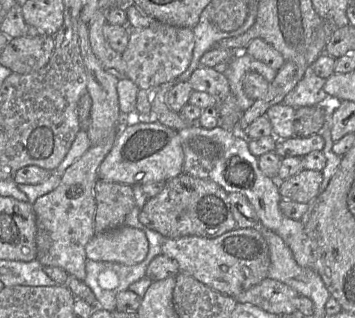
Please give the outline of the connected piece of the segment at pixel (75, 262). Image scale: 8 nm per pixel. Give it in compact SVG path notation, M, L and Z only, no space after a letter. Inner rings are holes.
M122 121L108 137L98 145L92 145L79 159L62 174L59 185L42 195L32 204L36 216L36 259L43 266L56 266L81 281L86 277L85 246L94 237L96 202L93 195L98 178L98 169L113 147L116 138L125 125Z

